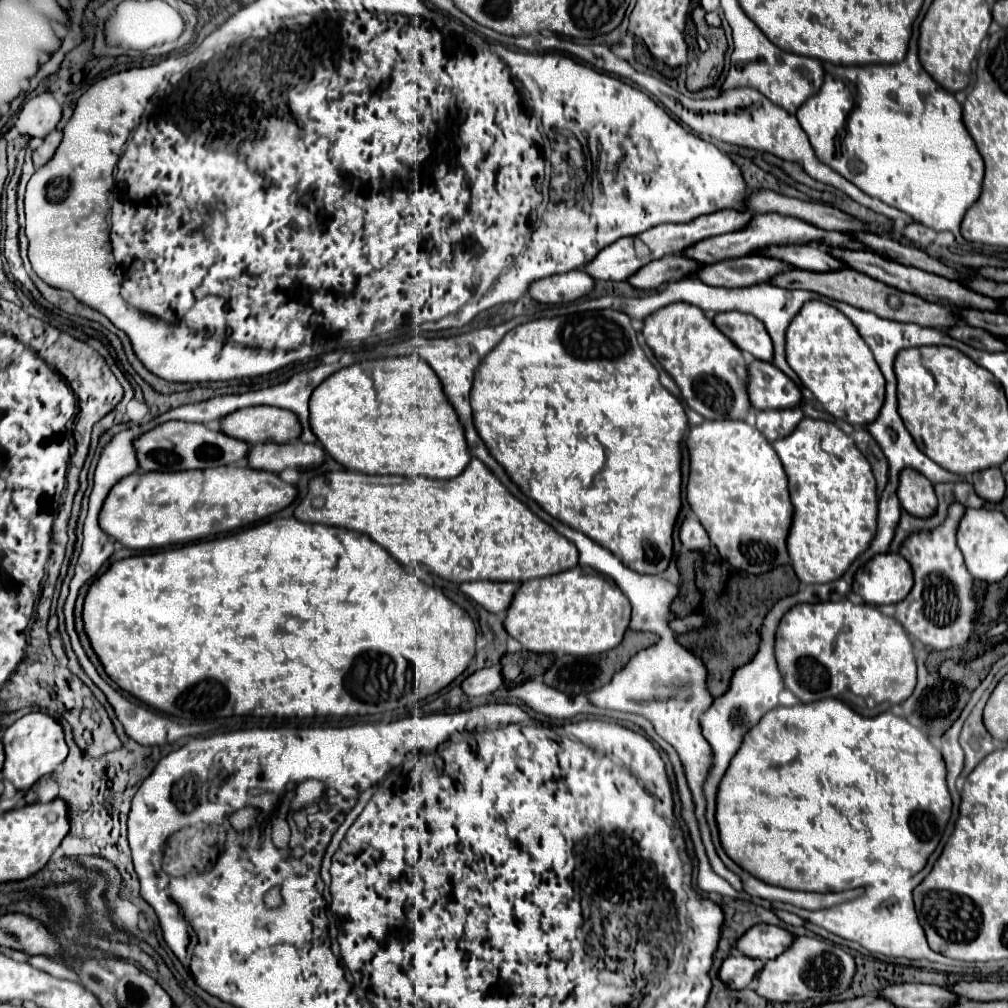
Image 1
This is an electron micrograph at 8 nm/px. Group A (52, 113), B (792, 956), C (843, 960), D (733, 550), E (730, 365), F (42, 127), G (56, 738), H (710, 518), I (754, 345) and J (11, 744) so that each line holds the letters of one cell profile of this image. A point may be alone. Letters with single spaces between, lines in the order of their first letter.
A F
B C
D H
E
G J
I

